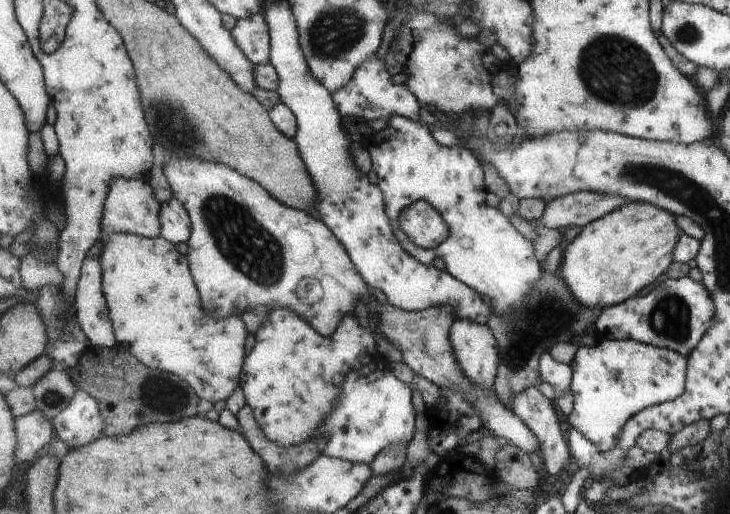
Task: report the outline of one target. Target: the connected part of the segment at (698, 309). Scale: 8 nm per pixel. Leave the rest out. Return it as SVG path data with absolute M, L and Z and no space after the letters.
M689 276L673 280L664 280L648 294L628 298L626 302L604 309L594 324L599 339L636 340L637 342L668 348L680 356L689 357L690 352L698 346L702 336L708 332L714 318L714 302L698 282Z

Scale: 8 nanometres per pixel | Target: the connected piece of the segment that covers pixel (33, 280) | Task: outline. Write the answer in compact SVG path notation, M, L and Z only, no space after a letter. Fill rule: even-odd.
M31 253L22 258L22 286L25 290L40 290L46 286L60 287L64 276L57 264L46 264Z

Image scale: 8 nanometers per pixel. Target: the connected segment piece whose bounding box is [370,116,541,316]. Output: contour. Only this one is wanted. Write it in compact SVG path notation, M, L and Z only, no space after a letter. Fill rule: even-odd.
M392 116L388 120L388 127L374 133L370 142L374 142L374 152L371 152L371 155L374 170L379 177L380 188L386 198L386 212L402 248L408 250L416 260L428 266L433 266L437 258L444 260L446 270L452 276L476 289L482 295L490 296L494 302L494 308L502 316L510 316L510 312L522 308L524 298L534 290L534 286L540 280L541 264L534 253L533 242L522 236L522 232L510 222L511 218L506 216L497 205L490 206L486 202L489 189L486 186L486 174L484 174L480 159L469 148L448 147L440 144L430 126L410 120L406 116ZM420 200L432 204L450 226L450 238L434 249L426 249L414 244L400 226L402 214L409 210L410 206L418 204Z

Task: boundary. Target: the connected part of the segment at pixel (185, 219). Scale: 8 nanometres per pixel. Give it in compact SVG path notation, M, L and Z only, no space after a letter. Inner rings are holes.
M172 199L163 204L161 211L162 237L180 246L192 238L192 220L180 200Z

